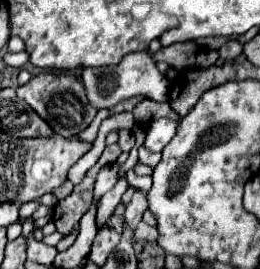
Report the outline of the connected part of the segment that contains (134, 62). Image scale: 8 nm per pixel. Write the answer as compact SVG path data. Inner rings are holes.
M129 53L117 65L107 67L85 67L81 71L81 81L85 85L85 93L89 103L95 109L113 109L119 101L141 95L153 101L167 101L169 99L169 81L163 77L155 65L155 61L145 53Z

